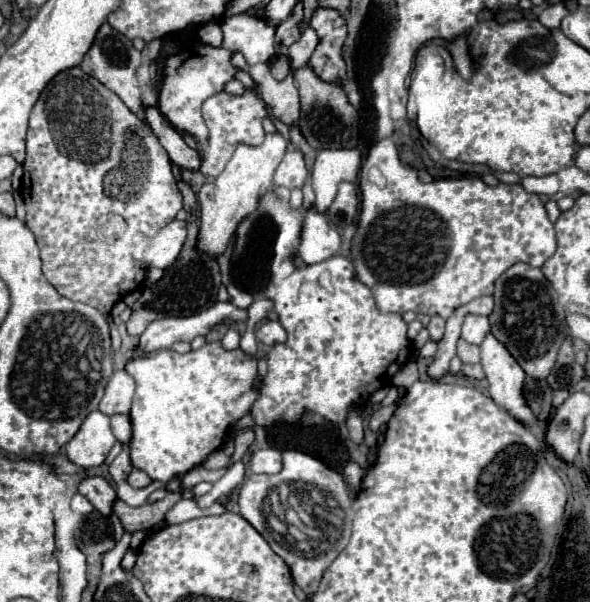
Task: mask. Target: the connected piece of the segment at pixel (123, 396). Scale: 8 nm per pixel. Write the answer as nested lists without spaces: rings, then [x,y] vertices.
[[[118,370],[112,374],[106,394],[100,400],[100,412],[106,416],[114,414],[130,414],[132,396],[134,396],[134,378],[126,374],[124,370]]]

